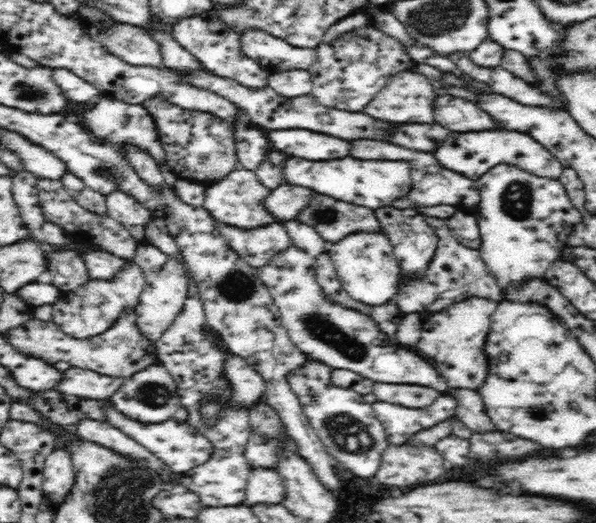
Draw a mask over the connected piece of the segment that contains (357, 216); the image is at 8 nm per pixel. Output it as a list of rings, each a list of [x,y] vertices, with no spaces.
[[[315,194],[315,198],[309,202],[309,208],[299,211],[295,219],[313,226],[327,242],[339,242],[347,234],[359,230],[381,230],[373,210],[347,204],[325,194]]]

